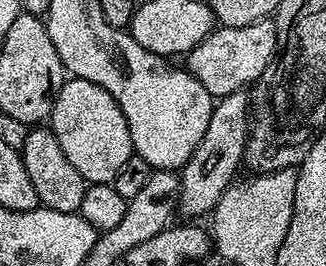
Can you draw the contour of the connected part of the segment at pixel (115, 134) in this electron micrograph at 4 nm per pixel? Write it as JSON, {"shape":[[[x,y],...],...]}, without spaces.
{"shape":[[[70,77],[61,85],[61,91],[58,92],[53,105],[51,129],[59,140],[59,148],[63,148],[67,160],[71,160],[71,164],[75,164],[75,168],[79,168],[79,172],[89,184],[112,183],[119,168],[123,168],[123,164],[127,164],[129,157],[135,153],[129,125],[119,104],[111,96],[111,92],[99,88],[99,84],[91,84],[91,80]]]}

